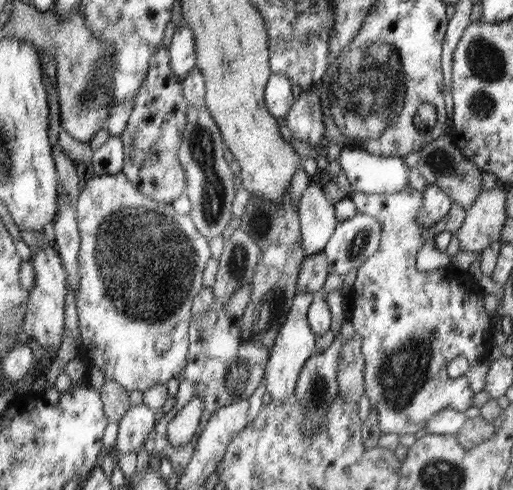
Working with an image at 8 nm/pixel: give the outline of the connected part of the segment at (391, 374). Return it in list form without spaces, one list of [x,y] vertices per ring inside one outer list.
[[[406,187],[399,193],[362,193],[361,191],[353,190],[348,197],[355,203],[357,213],[370,215],[375,217],[381,223],[381,240],[378,249],[357,269],[356,280],[354,282],[353,306],[351,308],[351,317],[348,319],[354,326],[356,332],[361,335],[361,352],[365,354],[365,394],[370,399],[371,410],[376,411],[378,416],[378,424],[380,424],[381,434],[396,433],[400,437],[416,434],[416,431],[425,429],[429,421],[442,412],[442,409],[451,408],[460,412],[465,412],[468,408],[473,407],[473,390],[470,388],[468,381],[452,381],[447,373],[447,366],[452,359],[456,357],[466,357],[470,365],[478,361],[482,357],[486,357],[493,345],[493,334],[495,333],[495,317],[488,313],[484,307],[485,292],[480,288],[478,280],[476,280],[468,271],[454,273],[454,277],[446,277],[448,273],[421,272],[417,268],[417,251],[429,239],[435,239],[442,231],[451,231],[453,234],[458,231],[458,228],[465,220],[466,209],[462,209],[461,205],[453,203],[450,211],[441,219],[434,223],[433,226],[422,225],[418,221],[418,210],[422,207],[422,201],[425,200],[425,194],[422,189],[414,189]]]

